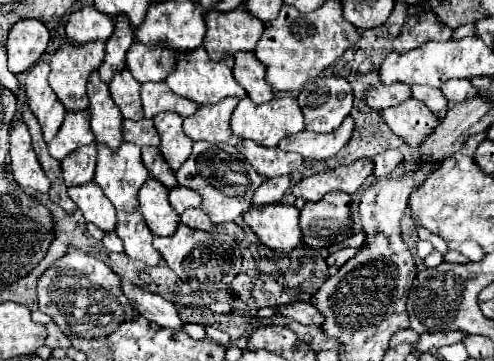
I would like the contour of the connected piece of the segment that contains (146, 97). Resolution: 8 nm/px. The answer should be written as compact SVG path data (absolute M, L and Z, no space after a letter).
M146 82L140 88L142 104L144 104L144 116L154 118L160 112L176 112L180 116L192 116L198 108L192 100L186 100L182 96L174 96L170 88L166 88L166 82Z

